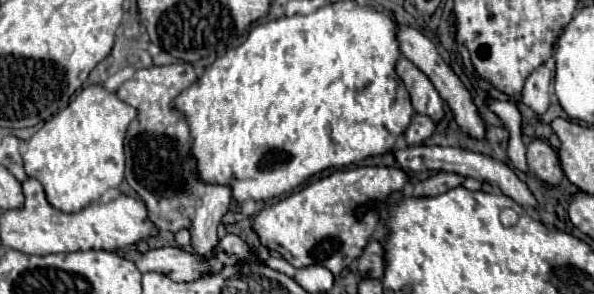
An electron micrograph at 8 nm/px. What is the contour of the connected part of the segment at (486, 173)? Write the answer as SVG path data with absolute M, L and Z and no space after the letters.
M409 146L405 150L397 150L395 152L397 164L403 170L413 170L413 172L437 172L437 170L445 170L445 172L455 172L461 176L471 176L475 180L483 180L491 186L497 186L505 196L513 198L515 202L519 202L523 208L537 208L537 200L533 196L533 192L529 190L529 186L517 178L517 174L505 164L499 162L487 154L477 154L477 152L469 152L469 150L461 150L461 148L443 148L443 146Z

